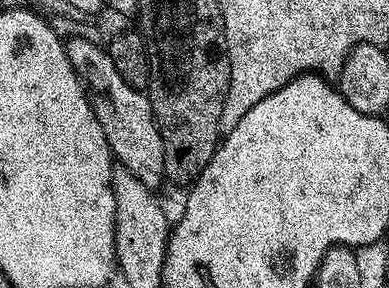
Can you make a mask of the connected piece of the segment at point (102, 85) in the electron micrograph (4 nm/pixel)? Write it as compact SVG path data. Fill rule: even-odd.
M74 36L69 37L64 45L66 58L90 97L90 105L104 130L106 145L110 147L113 159L136 178L140 178L144 186L151 190L157 189L157 184L163 183L166 174L164 142L160 138L158 119L154 117L149 95L128 86L128 82L120 78L116 66L112 66L109 51L103 45Z

